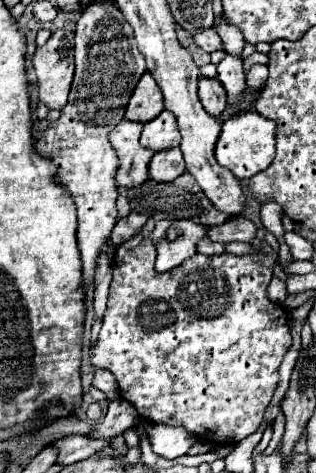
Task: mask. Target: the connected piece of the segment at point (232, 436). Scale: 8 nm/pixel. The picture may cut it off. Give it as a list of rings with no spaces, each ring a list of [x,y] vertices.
[[[147,219],[147,223],[125,243],[121,243],[117,247],[115,259],[113,259],[113,281],[111,281],[111,289],[109,289],[109,301],[107,301],[107,313],[103,317],[103,325],[99,331],[99,339],[93,347],[93,357],[91,363],[97,367],[105,367],[109,369],[119,385],[119,395],[129,401],[131,405],[135,405],[139,417],[143,419],[151,419],[157,423],[169,423],[169,425],[181,425],[185,429],[189,429],[191,433],[201,433],[197,437],[215,443],[215,445],[233,445],[243,441],[245,437],[253,435],[259,425],[263,423],[265,417],[265,409],[273,399],[277,381],[279,381],[279,365],[285,357],[285,353],[291,347],[291,331],[287,325],[287,311],[283,307],[279,307],[277,303],[273,303],[267,297],[267,285],[271,281],[271,271],[273,271],[273,263],[275,263],[275,255],[265,255],[259,249],[255,249],[253,255],[201,255],[195,253],[195,257],[183,261],[183,265],[167,271],[167,273],[157,273],[155,271],[155,259],[151,259],[151,251],[155,251],[155,243],[151,239],[151,219]]]

